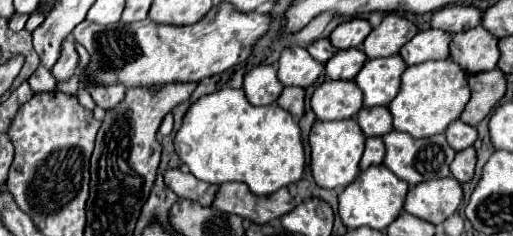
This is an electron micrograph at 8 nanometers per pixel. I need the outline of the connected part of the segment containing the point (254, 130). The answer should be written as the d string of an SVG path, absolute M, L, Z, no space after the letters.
M220 89L210 95L202 95L196 103L192 103L182 119L182 127L174 137L174 147L180 161L200 181L216 185L228 181L242 181L250 187L254 195L270 195L280 187L300 181L304 173L304 147L300 139L300 127L294 117L278 105L250 105L242 89Z

